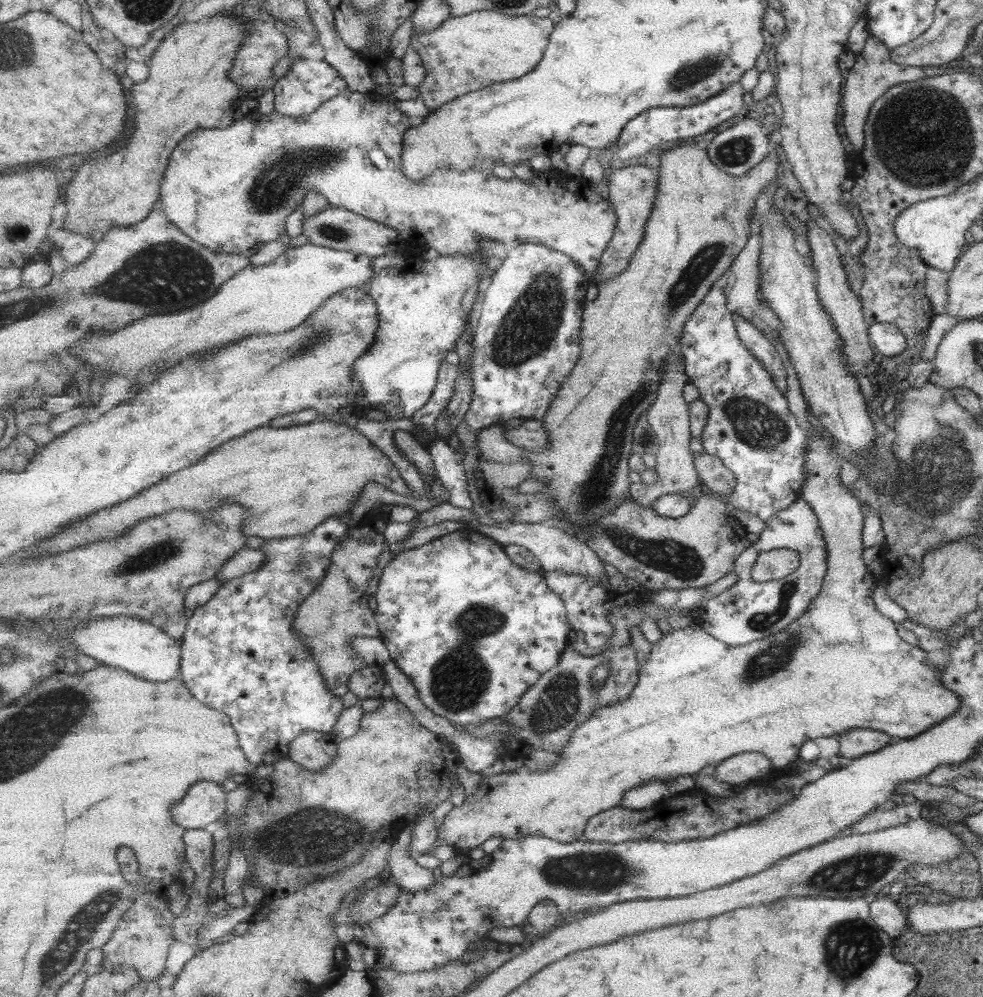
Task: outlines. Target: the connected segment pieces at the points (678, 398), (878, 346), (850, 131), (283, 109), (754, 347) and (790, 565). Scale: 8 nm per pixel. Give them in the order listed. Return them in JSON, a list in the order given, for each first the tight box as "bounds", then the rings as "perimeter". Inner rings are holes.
[{"bounds":[629,355,702,507],"perimeter":[[[671,355],[666,366],[666,376],[663,377],[662,385],[657,390],[657,400],[647,410],[647,422],[651,424],[659,442],[655,470],[660,478],[653,484],[643,484],[640,481],[631,482],[631,486],[629,486],[632,498],[644,507],[655,504],[658,498],[664,494],[693,494],[695,491],[702,490],[694,462],[695,458],[693,458],[694,454],[689,448],[692,438],[690,404],[683,398],[687,383],[689,383],[689,378],[686,375],[684,359],[679,355]]]},{"bounds":[866,323,905,356],"perimeter":[[[873,323],[866,329],[869,343],[876,356],[895,356],[905,350],[905,337],[889,323]]]},{"bounds":[841,33,923,159],"perimeter":[[[868,33],[861,52],[854,54],[855,63],[851,66],[847,76],[845,76],[845,82],[843,82],[843,94],[841,94],[843,116],[841,124],[843,124],[843,130],[845,130],[845,138],[849,140],[852,152],[855,152],[851,156],[855,156],[855,159],[864,143],[863,125],[865,124],[871,103],[876,101],[890,86],[923,78],[923,72],[919,68],[905,68],[905,66],[891,62],[888,58],[888,52],[888,49],[883,46],[882,42],[879,42],[879,40]]]},{"bounds":[273,60,348,117],"perimeter":[[[297,60],[283,78],[273,88],[274,106],[281,114],[303,117],[313,114],[321,105],[341,93],[347,93],[348,84],[339,71],[329,62],[322,60]]]},{"bounds":[736,318,786,395],"perimeter":[[[737,318],[736,335],[749,352],[762,362],[763,368],[770,374],[774,380],[775,388],[781,395],[786,391],[785,371],[781,366],[781,359],[773,345],[753,327],[745,318]]]},{"bounds":[750,548,798,582],"perimeter":[[[775,548],[760,552],[750,570],[751,580],[767,582],[783,578],[797,568],[798,562],[798,552],[791,549]]]}]

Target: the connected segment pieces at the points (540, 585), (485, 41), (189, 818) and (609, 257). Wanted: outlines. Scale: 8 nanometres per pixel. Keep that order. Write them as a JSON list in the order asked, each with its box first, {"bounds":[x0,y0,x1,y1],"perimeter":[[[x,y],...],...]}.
[{"bounds":[374,527,573,727],"perimeter":[[[468,527],[433,540],[427,545],[411,550],[399,550],[395,558],[383,569],[374,597],[377,600],[376,618],[380,637],[388,646],[395,664],[413,681],[425,706],[435,714],[449,719],[456,727],[475,724],[475,721],[484,723],[491,718],[507,716],[519,704],[525,692],[541,681],[547,672],[558,667],[564,650],[569,646],[567,636],[573,629],[567,614],[566,602],[550,589],[542,572],[536,573],[515,564],[506,553],[505,546]]]},{"bounds":[411,10,556,109],"perimeter":[[[482,10],[462,17],[451,16],[439,28],[426,33],[413,30],[411,46],[427,68],[427,76],[418,88],[420,97],[430,109],[436,109],[464,94],[525,77],[543,61],[556,25],[551,18],[534,14],[509,16]]]},{"bounds":[173,780,228,829],"perimeter":[[[210,780],[194,784],[186,797],[173,808],[174,821],[187,829],[203,829],[211,822],[217,822],[225,814],[228,792],[223,786]]]},{"bounds":[597,165,660,284],"perimeter":[[[617,165],[608,178],[609,202],[618,213],[618,224],[610,245],[602,253],[601,267],[598,271],[597,284],[618,277],[626,271],[635,251],[646,237],[646,224],[654,210],[658,198],[660,181],[659,168],[644,165]]]}]

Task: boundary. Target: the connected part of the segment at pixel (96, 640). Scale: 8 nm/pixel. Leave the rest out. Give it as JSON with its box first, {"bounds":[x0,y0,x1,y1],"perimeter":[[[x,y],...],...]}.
{"bounds":[70,617,181,681],"perimeter":[[[103,617],[70,634],[78,652],[105,664],[133,672],[147,680],[171,681],[181,676],[181,640],[154,624],[133,617]]]}

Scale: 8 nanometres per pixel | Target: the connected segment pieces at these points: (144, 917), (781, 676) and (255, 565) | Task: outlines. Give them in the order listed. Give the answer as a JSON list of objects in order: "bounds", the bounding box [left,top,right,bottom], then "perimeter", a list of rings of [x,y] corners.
[{"bounds":[101,894,177,981],"perimeter":[[[141,894],[134,906],[124,914],[117,924],[118,927],[115,929],[110,942],[107,942],[107,945],[102,949],[103,958],[101,964],[103,966],[123,966],[124,964],[134,966],[143,981],[158,980],[166,971],[170,952],[177,945],[174,935],[174,923],[175,914],[171,914],[163,897]]]},{"bounds":[429,433,959,854],"perimeter":[[[817,433],[814,436],[807,437],[807,442],[805,442],[805,468],[803,468],[803,473],[807,475],[807,478],[802,482],[799,492],[800,497],[807,502],[816,516],[819,529],[824,536],[826,552],[826,574],[823,577],[819,592],[815,595],[815,598],[811,599],[805,612],[799,618],[790,622],[781,632],[770,634],[758,641],[739,646],[729,646],[727,643],[716,639],[713,635],[707,634],[707,631],[699,626],[673,630],[671,633],[667,633],[659,642],[651,646],[650,656],[641,667],[639,683],[634,688],[631,696],[621,702],[613,702],[602,706],[590,715],[587,722],[580,724],[572,732],[573,736],[571,736],[569,746],[560,751],[561,760],[559,760],[559,764],[552,765],[546,771],[533,772],[522,765],[520,769],[509,773],[499,775],[484,774],[477,792],[466,799],[461,806],[454,806],[446,814],[439,829],[437,842],[429,854],[433,854],[434,849],[439,848],[441,844],[449,845],[455,852],[467,853],[474,848],[481,848],[481,844],[485,840],[493,838],[493,836],[500,836],[507,840],[523,838],[529,835],[543,835],[559,842],[575,842],[584,835],[584,830],[590,818],[610,808],[621,806],[625,791],[634,789],[636,786],[653,781],[671,780],[677,776],[695,776],[704,766],[708,764],[716,765],[722,760],[742,752],[759,752],[769,760],[773,768],[785,768],[797,760],[798,750],[803,742],[807,740],[814,741],[821,736],[838,736],[850,728],[879,730],[888,734],[889,737],[897,736],[899,739],[910,739],[957,710],[959,697],[954,692],[947,690],[939,681],[941,667],[939,669],[929,667],[927,657],[925,657],[926,652],[918,646],[911,646],[902,638],[899,638],[896,633],[895,623],[874,608],[871,594],[878,577],[867,573],[866,565],[862,559],[861,532],[864,508],[852,495],[850,489],[841,484],[839,474],[837,474],[839,473],[839,468],[833,464],[833,460],[837,460],[838,457],[834,449],[830,448],[827,443],[829,443],[829,440],[818,436]]]},{"bounds":[216,547,266,584],"perimeter":[[[243,547],[235,553],[222,569],[216,574],[216,578],[224,584],[226,581],[239,578],[244,574],[255,572],[266,560],[266,552],[261,549]]]}]

